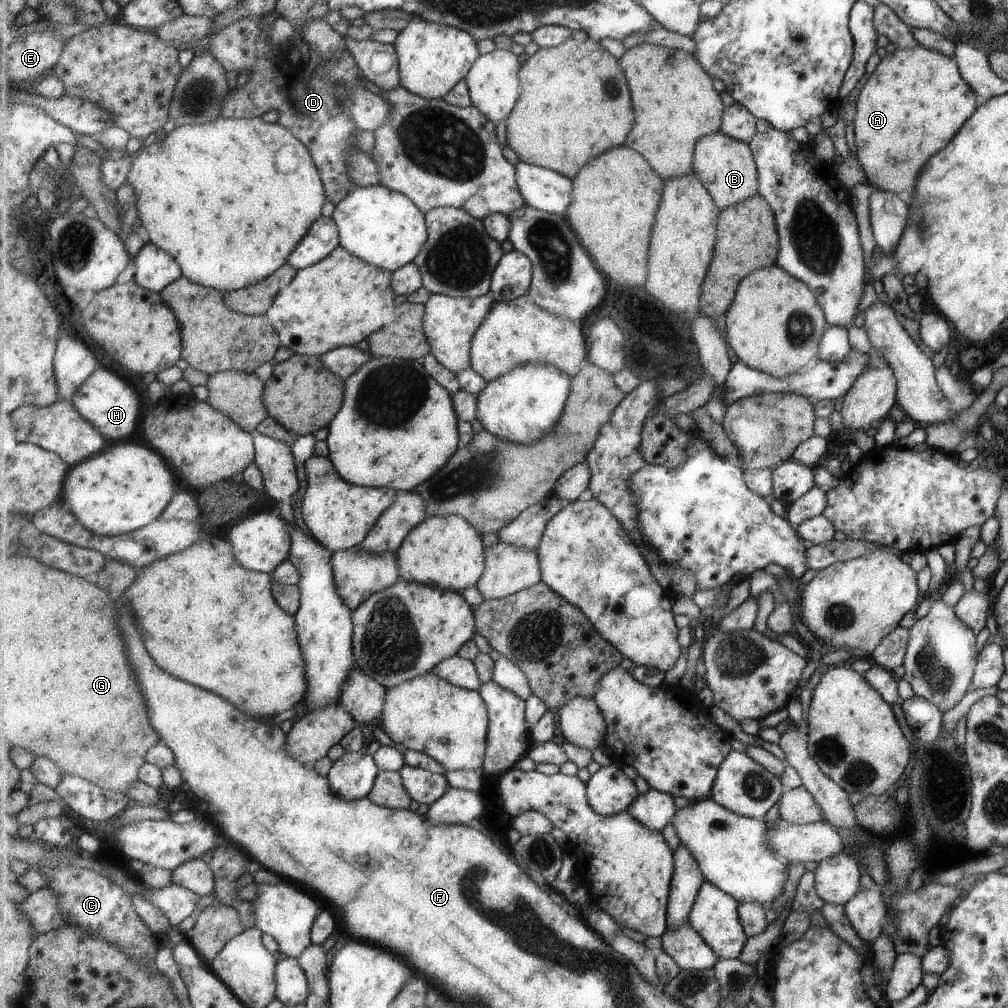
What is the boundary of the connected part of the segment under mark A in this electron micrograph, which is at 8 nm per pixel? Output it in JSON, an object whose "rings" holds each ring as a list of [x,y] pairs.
{"rings":[[[921,45],[911,48],[911,50],[907,50],[907,48],[896,48],[893,53],[885,54],[858,92],[855,100],[855,115],[849,129],[849,137],[855,142],[857,160],[861,162],[861,167],[868,181],[867,184],[895,195],[903,194],[903,192],[907,192],[907,194],[914,193],[914,188],[917,186],[917,180],[915,178],[918,178],[920,175],[919,172],[925,166],[925,162],[929,160],[929,156],[933,156],[937,150],[941,150],[959,131],[959,128],[974,115],[974,112],[977,110],[975,98],[975,92],[963,81],[955,60],[951,57],[945,56],[935,50],[929,50],[929,48],[923,48]]]}

